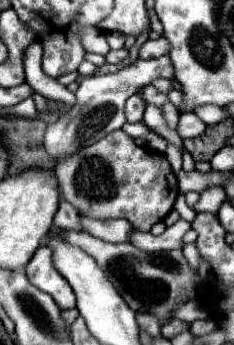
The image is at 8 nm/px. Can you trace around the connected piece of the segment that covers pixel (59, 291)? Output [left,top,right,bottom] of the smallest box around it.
[25,246,75,310]

